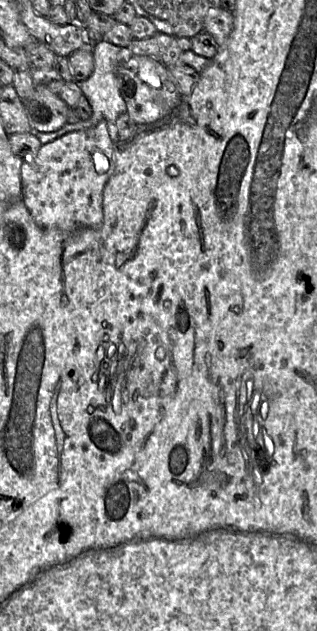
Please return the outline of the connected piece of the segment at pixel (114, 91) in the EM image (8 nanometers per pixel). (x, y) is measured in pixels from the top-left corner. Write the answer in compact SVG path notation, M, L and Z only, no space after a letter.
M104 40L95 43L92 52L94 58L93 72L86 80L78 83L82 95L86 97L90 104L92 110L91 117L88 120L80 120L77 123L66 123L63 127L54 132L35 131L34 133L42 145L47 144L67 133L94 127L102 120L105 120L108 123L114 123L121 114L127 111L126 103L122 98L117 85L116 68L120 62L127 61L130 57L132 57L133 53L128 47L119 47Z

